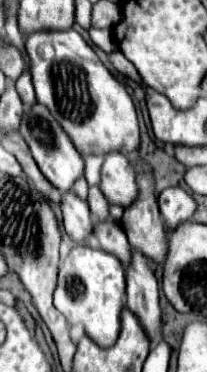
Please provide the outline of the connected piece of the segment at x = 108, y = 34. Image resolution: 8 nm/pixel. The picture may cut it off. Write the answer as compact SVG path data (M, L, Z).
M90 28L90 40L102 48L106 54L110 54L112 50L116 50L116 44L112 40L112 30L98 30L98 28Z

